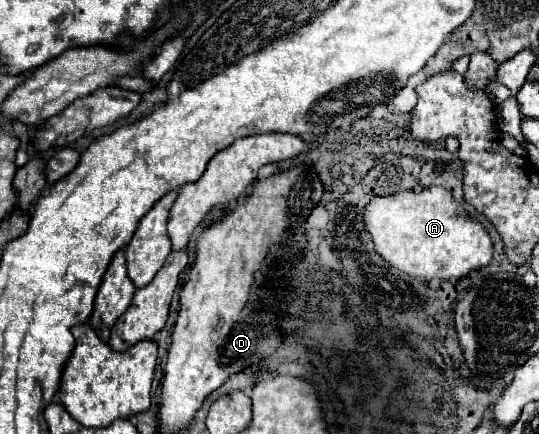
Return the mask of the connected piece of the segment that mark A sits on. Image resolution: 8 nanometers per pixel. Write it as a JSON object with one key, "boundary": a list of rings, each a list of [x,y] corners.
{"boundary":[[[441,187],[375,195],[363,211],[363,221],[375,251],[397,271],[423,281],[461,279],[469,271],[485,267],[493,255],[493,243],[483,225],[471,219],[453,195]]]}

